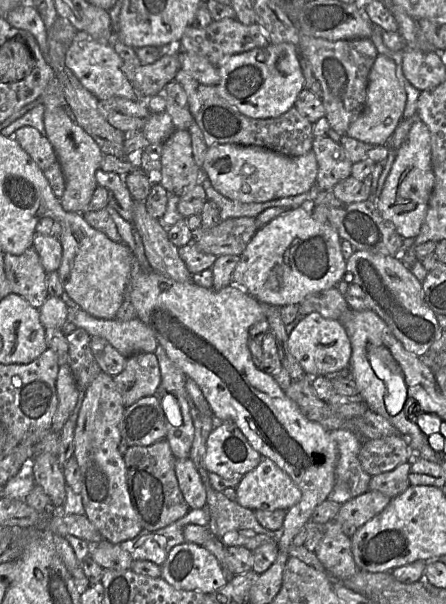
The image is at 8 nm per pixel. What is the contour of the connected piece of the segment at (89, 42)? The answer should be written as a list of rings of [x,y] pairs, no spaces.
[[[77,30],[66,46],[65,64],[85,87],[98,100],[121,97],[128,100],[141,99],[123,72],[123,63],[111,42],[100,42],[89,33]]]

